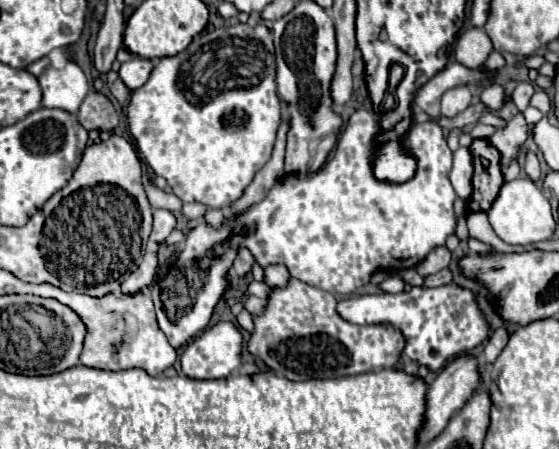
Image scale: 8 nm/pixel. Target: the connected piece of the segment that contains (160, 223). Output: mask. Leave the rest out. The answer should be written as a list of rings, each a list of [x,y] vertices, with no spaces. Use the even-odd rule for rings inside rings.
[[[155,209],[153,211],[153,231],[149,237],[149,243],[161,243],[177,225],[177,219],[171,211]]]

